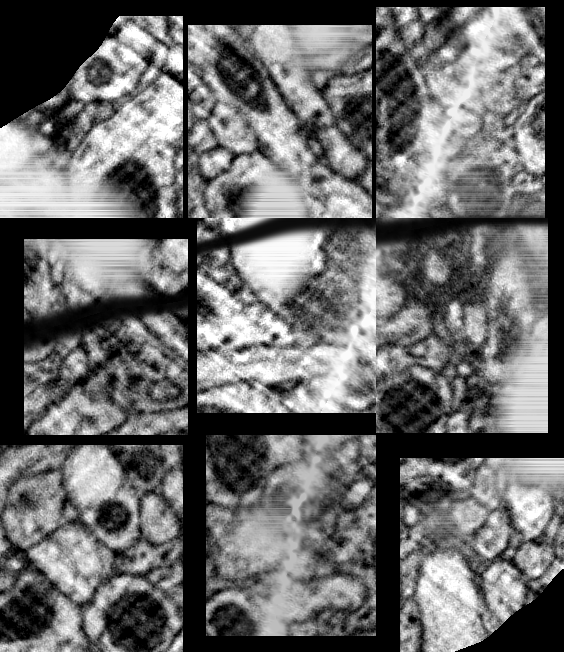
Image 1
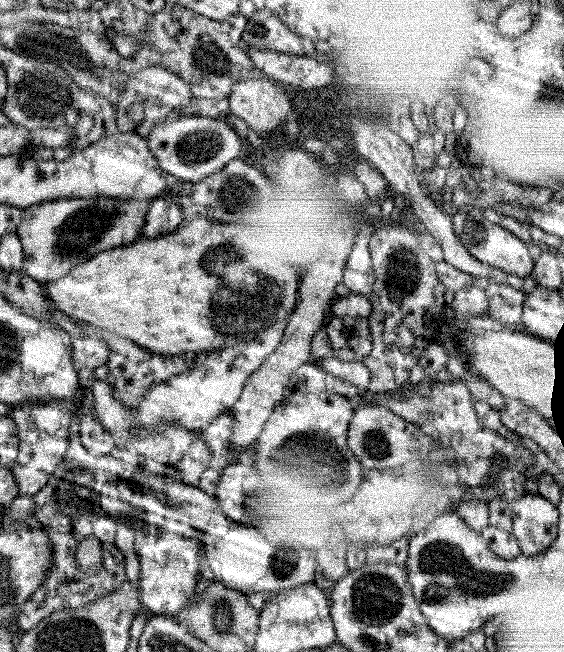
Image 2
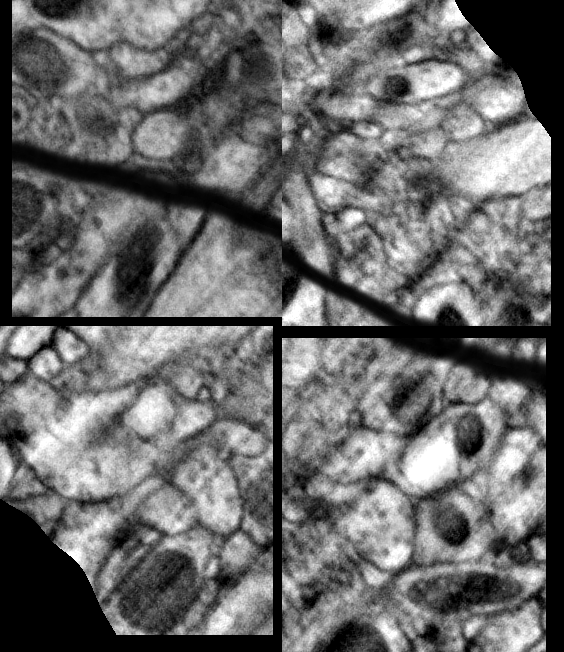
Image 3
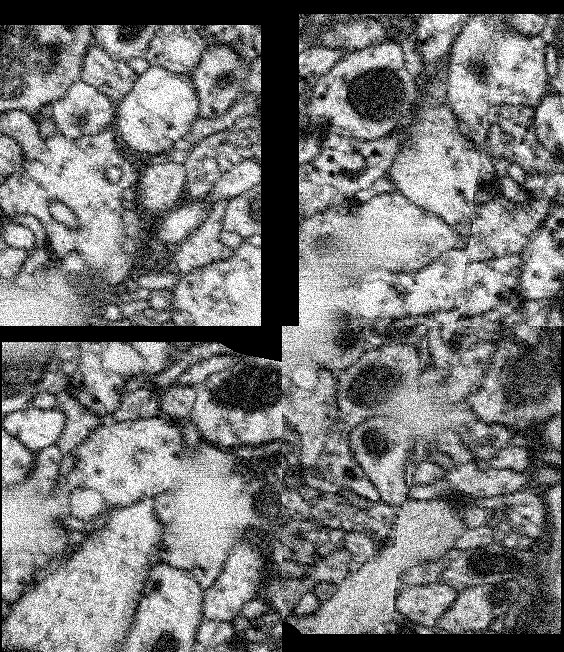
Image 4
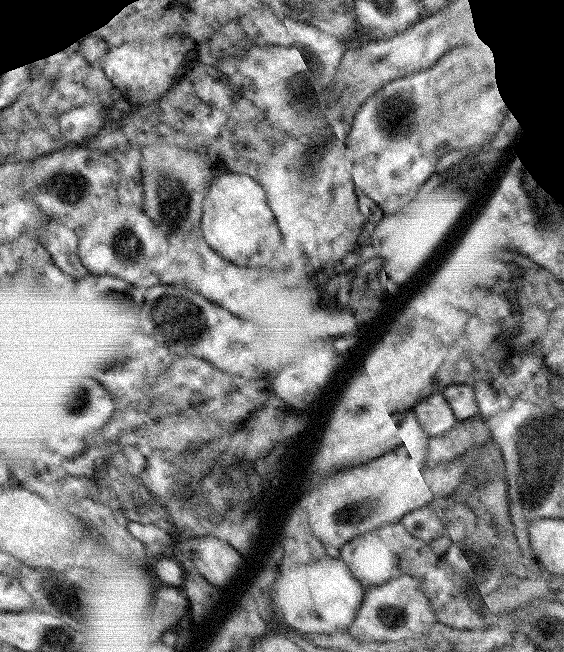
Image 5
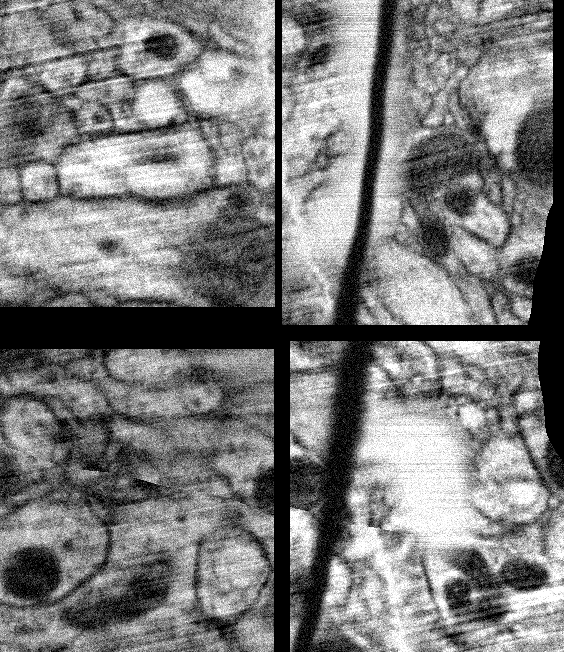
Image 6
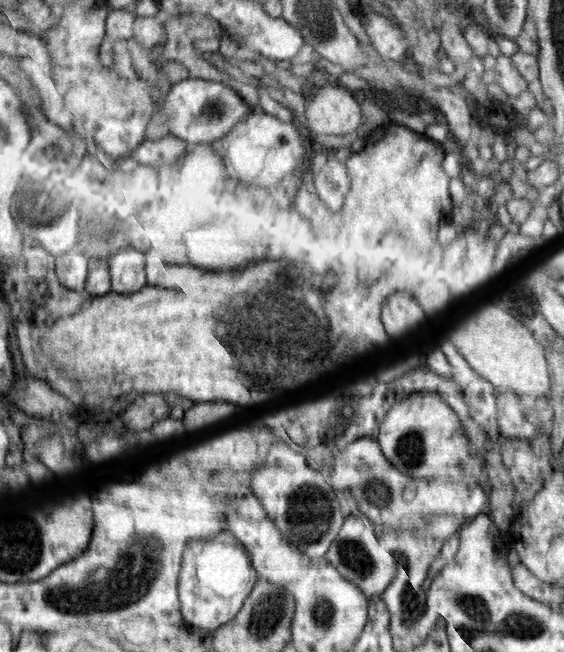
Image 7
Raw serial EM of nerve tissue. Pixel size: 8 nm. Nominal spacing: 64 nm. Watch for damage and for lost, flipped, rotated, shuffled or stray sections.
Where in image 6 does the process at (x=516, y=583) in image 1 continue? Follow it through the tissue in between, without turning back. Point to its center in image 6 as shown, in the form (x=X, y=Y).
(x=480, y=258)

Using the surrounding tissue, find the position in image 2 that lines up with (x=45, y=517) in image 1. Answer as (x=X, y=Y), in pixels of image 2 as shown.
(x=246, y=619)

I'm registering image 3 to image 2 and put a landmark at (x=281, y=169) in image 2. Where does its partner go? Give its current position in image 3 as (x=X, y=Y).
(x=223, y=170)

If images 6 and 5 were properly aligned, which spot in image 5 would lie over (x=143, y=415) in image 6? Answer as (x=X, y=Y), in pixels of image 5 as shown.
(x=331, y=345)

